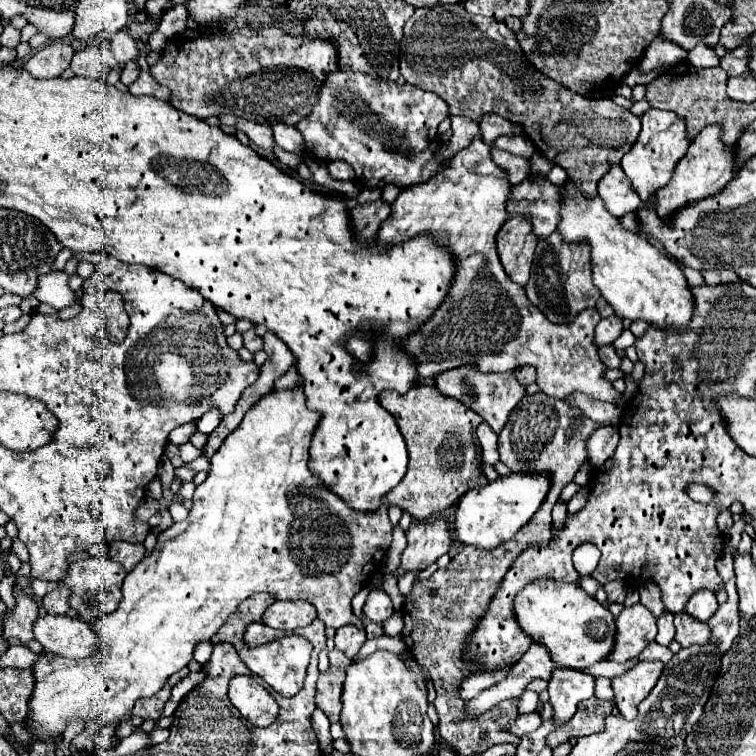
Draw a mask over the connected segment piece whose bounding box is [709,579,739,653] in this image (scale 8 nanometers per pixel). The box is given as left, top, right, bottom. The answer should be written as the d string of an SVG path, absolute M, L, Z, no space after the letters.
M735 579L725 583L725 589L729 593L729 599L717 609L717 613L711 617L711 641L719 643L719 649L725 653L735 637L739 635L739 595Z

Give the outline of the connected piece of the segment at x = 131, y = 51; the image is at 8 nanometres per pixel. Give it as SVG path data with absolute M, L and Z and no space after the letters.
M119 31L115 37L111 37L111 45L109 45L113 57L119 61L119 63L127 63L131 59L135 59L139 55L139 45L137 41L133 41L127 33Z

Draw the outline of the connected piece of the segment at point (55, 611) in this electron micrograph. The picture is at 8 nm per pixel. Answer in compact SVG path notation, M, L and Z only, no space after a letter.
M59 583L59 587L55 591L51 591L43 597L43 607L47 609L49 615L65 615L71 609L69 597L71 597L71 589L67 585Z

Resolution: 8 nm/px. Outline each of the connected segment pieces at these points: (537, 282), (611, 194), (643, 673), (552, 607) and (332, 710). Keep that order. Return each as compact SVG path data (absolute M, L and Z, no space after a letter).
M555 231L545 237L545 243L537 243L533 269L529 283L525 285L529 301L543 309L551 321L571 321L579 311L595 307L599 299L599 289L591 279L591 247L587 241L569 243Z
M615 165L615 169L611 169L603 181L599 181L599 197L603 199L607 211L615 217L623 217L639 209L643 203L619 165Z
M641 661L633 669L629 669L625 675L611 679L617 709L625 719L637 717L639 701L643 701L643 697L651 693L661 671L663 671L661 661Z
M549 579L535 581L515 597L515 615L521 629L535 643L543 643L549 649L551 659L561 667L587 669L613 653L617 633L615 617L579 585L563 585Z
M333 649L329 653L329 671L323 673L317 681L317 707L321 707L325 711L325 715L329 717L331 723L339 721L339 713L341 713L341 691L343 691L343 681L345 681L345 669L353 663L349 657L345 657L343 653L339 653L337 649Z

